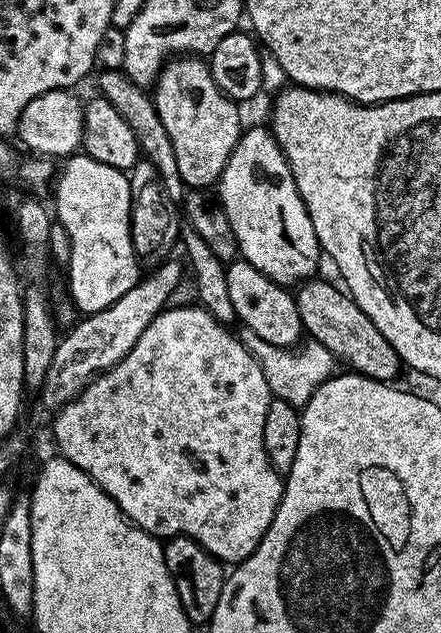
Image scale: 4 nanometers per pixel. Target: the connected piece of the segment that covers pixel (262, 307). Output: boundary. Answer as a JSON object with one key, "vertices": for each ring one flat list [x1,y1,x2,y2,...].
{"vertices":[[240,257,228,264,225,272,227,273,227,290,231,296,231,305,235,305,237,323,242,328,259,333,259,337,263,341,276,347,293,349,302,342,303,328,299,309,294,292,288,286,268,279,266,275,259,273,259,269,255,269,255,265,251,265,246,259]]}

